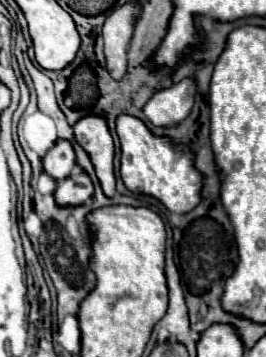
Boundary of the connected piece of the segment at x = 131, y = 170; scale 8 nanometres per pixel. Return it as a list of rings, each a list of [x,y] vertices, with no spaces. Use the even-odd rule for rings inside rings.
[[[127,114],[117,116],[115,132],[121,144],[121,180],[127,190],[159,200],[173,214],[185,214],[197,206],[203,176],[181,144],[169,144],[165,138],[155,138],[141,120]]]

